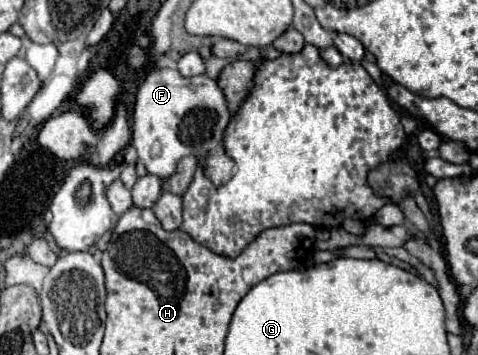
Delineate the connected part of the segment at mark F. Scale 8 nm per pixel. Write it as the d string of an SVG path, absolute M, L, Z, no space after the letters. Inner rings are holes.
M155 67L147 73L135 97L131 143L147 171L161 179L175 173L175 165L181 157L197 155L197 159L205 159L205 173L209 179L215 185L221 185L237 171L235 162L221 147L221 137L229 121L231 115L223 91L213 79L207 75L181 77L177 69Z

